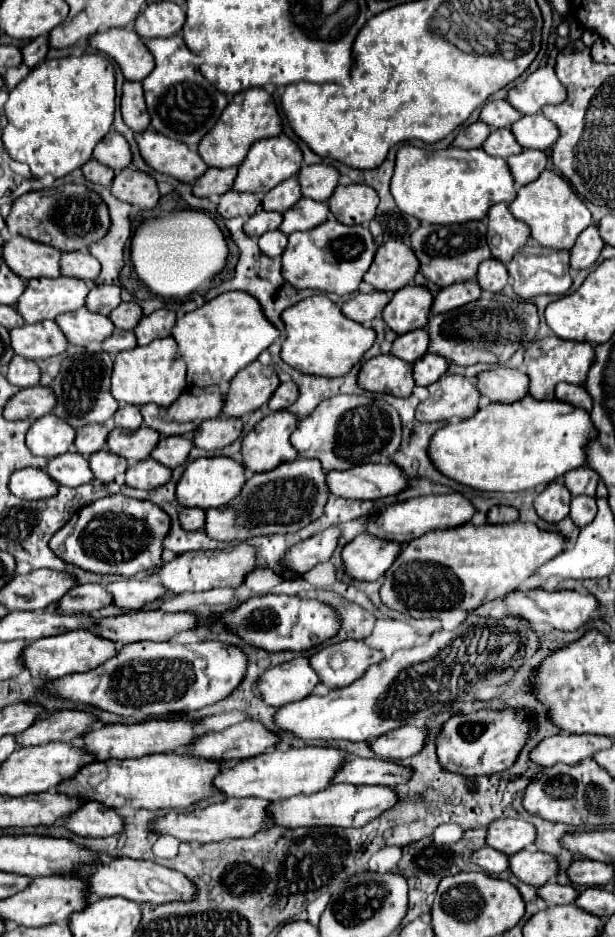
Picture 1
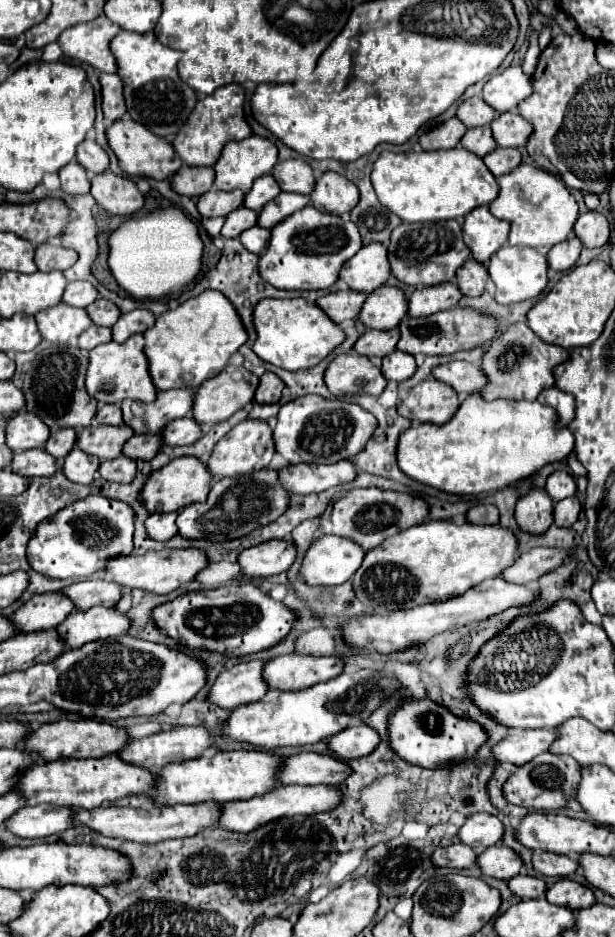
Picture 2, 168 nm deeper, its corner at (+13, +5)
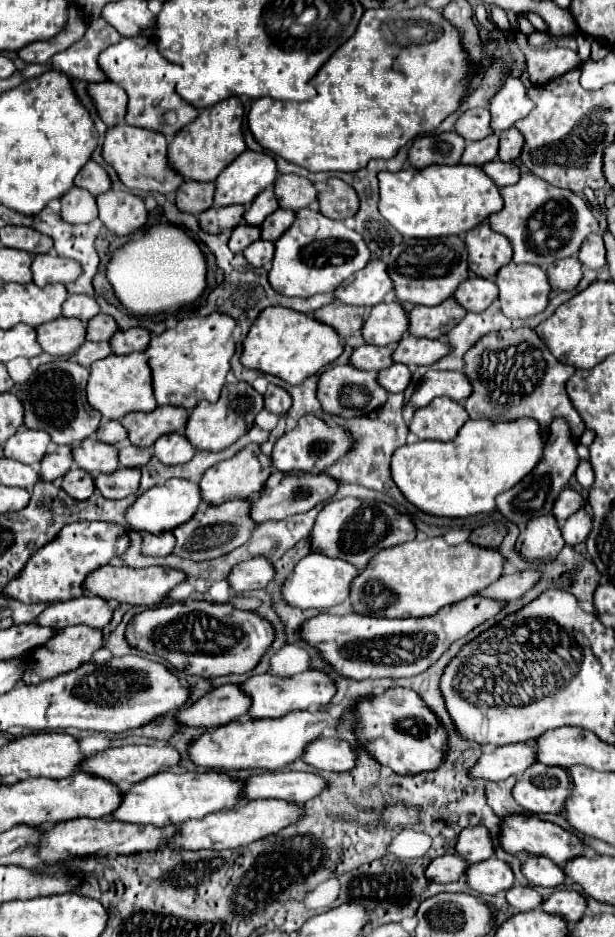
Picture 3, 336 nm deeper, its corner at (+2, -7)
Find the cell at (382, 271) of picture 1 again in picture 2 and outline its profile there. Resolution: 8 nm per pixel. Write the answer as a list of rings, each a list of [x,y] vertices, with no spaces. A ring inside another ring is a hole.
[[[370,243],[362,247],[340,271],[340,279],[360,293],[372,293],[376,287],[384,285],[390,277],[390,263],[386,259],[386,247],[380,243]]]

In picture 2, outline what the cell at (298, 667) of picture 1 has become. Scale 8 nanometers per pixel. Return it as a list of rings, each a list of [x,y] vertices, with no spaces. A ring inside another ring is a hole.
[[[266,661],[238,663],[232,669],[222,671],[216,677],[206,701],[230,711],[242,703],[262,699],[268,693],[266,683],[262,683],[262,663]]]

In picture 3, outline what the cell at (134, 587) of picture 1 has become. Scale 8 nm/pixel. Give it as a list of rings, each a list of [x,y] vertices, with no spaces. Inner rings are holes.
[[[77,597],[61,603],[51,603],[39,617],[39,625],[47,625],[53,629],[63,629],[69,625],[89,625],[103,629],[113,617],[113,603],[101,597]]]

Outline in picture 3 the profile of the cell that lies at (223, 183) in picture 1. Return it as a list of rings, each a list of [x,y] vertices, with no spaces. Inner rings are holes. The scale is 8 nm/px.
[[[185,181],[177,189],[177,207],[185,213],[199,215],[205,209],[213,205],[213,195],[215,195],[215,183],[199,183],[199,181]]]

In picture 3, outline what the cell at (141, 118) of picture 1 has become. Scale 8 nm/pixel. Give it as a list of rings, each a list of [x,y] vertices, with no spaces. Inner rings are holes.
[[[113,81],[91,83],[87,87],[87,91],[93,97],[99,117],[105,121],[107,127],[115,127],[115,125],[123,123],[125,111],[127,111],[127,95],[117,83],[113,83]]]

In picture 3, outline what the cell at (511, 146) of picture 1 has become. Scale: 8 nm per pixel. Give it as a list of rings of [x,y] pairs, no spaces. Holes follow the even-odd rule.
[[[489,135],[487,139],[481,141],[473,141],[465,147],[465,153],[461,157],[461,163],[467,165],[485,165],[489,161],[495,161],[499,153],[499,137],[497,135]]]

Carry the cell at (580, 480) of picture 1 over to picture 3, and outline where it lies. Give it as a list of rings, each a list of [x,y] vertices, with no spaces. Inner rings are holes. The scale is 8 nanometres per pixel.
[[[565,487],[565,491],[561,491],[561,495],[557,497],[557,503],[553,505],[553,515],[559,523],[563,523],[567,517],[571,517],[581,507],[583,507],[583,497],[575,489]]]

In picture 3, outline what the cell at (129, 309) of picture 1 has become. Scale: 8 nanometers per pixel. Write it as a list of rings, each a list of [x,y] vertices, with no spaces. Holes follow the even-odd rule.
[[[99,313],[87,323],[87,339],[89,341],[109,341],[119,331],[117,321],[111,315]]]

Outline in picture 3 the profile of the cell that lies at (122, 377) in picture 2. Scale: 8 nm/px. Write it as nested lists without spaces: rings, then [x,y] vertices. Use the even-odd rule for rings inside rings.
[[[145,353],[109,355],[109,357],[93,363],[91,377],[87,383],[87,401],[91,407],[95,407],[107,419],[121,419],[125,413],[131,413],[131,411],[149,413],[149,411],[157,409],[147,355]]]

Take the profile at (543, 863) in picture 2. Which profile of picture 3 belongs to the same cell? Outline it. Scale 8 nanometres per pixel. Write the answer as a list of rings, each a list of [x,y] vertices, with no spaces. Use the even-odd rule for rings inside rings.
[[[529,857],[523,863],[523,873],[533,887],[559,887],[565,883],[565,871],[547,857]]]

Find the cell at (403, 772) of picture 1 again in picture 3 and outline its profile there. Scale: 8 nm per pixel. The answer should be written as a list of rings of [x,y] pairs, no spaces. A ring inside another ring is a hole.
[[[275,771],[251,775],[245,781],[247,799],[287,799],[307,803],[327,787],[327,781],[317,773],[301,771]]]

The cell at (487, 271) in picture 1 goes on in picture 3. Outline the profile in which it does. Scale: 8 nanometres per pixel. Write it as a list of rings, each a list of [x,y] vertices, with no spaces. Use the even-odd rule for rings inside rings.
[[[477,275],[469,277],[455,291],[455,299],[473,313],[485,311],[497,299],[497,285],[491,279],[481,279]]]

